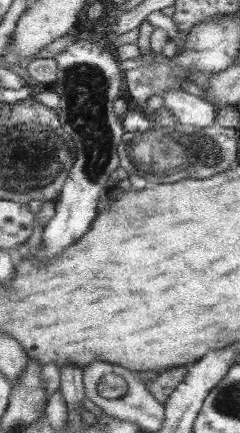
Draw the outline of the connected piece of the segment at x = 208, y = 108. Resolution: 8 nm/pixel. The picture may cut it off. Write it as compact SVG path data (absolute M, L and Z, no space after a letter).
M176 88L168 90L163 99L179 124L196 128L208 128L216 125L218 105L214 103L194 97L182 89L176 90Z

